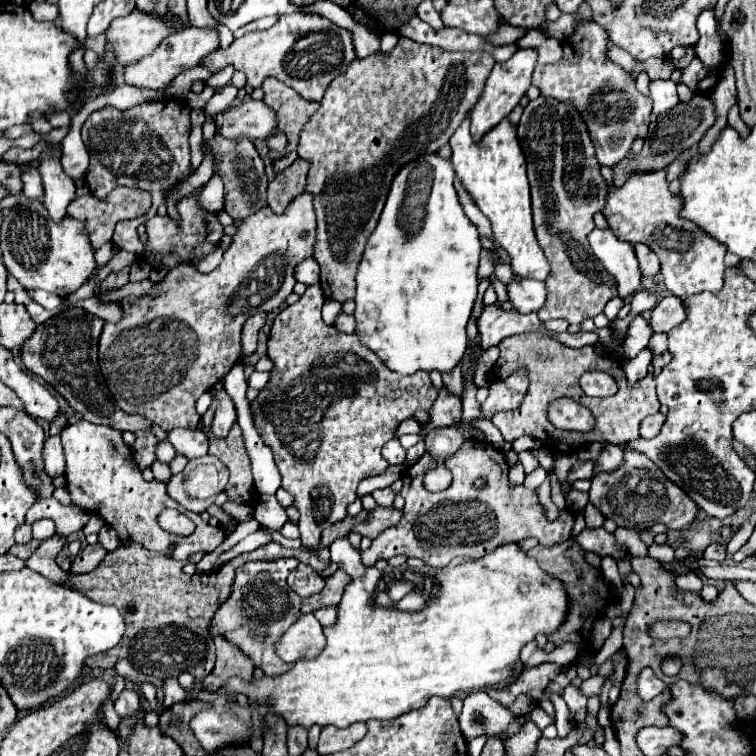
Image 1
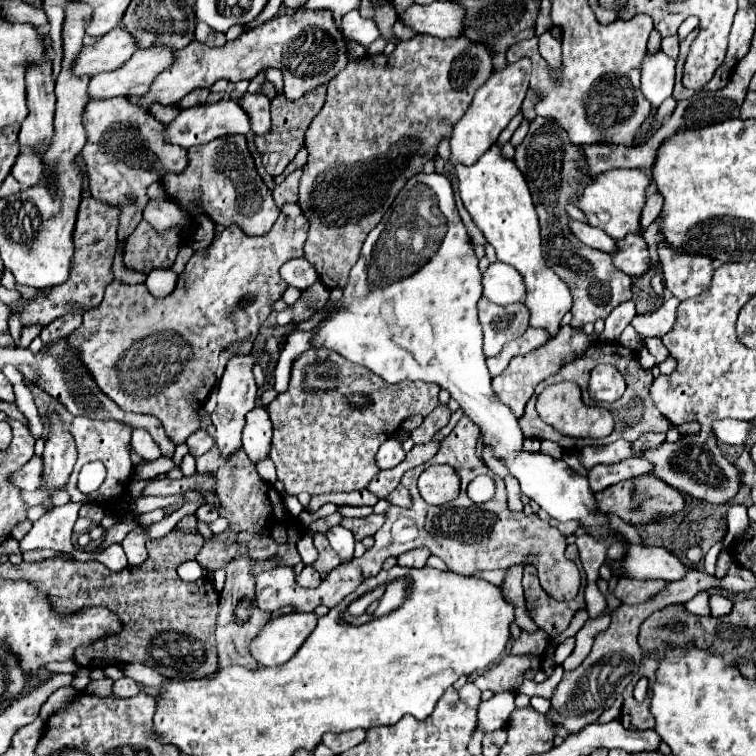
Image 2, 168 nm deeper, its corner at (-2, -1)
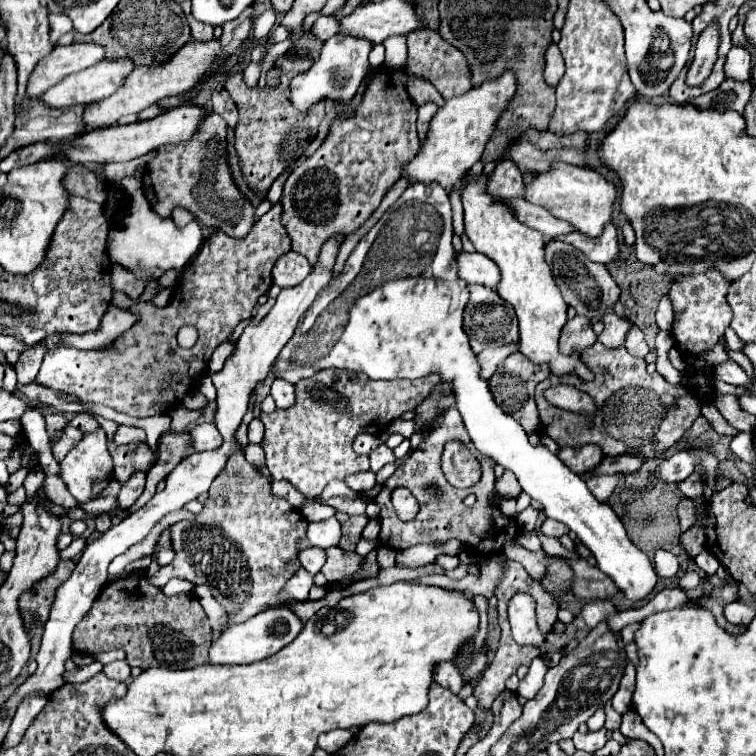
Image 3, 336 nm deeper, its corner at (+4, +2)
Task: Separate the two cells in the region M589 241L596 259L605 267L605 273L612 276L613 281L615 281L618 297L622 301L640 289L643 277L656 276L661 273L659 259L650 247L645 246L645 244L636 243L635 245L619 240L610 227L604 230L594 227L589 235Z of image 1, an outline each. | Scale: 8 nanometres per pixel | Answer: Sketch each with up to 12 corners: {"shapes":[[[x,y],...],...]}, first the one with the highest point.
{"shapes":[[[594,227],[589,241],[624,301],[640,289],[643,274],[635,244],[610,227]],[[636,243],[643,277],[661,273],[659,259],[650,247]]]}

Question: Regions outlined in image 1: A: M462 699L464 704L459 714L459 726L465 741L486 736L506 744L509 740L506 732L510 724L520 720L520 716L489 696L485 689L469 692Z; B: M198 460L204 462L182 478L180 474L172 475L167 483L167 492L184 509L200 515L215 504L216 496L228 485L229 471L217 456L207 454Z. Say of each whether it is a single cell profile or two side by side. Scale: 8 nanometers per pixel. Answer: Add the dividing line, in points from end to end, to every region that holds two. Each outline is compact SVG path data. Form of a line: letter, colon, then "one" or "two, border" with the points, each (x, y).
A: one
B: one

